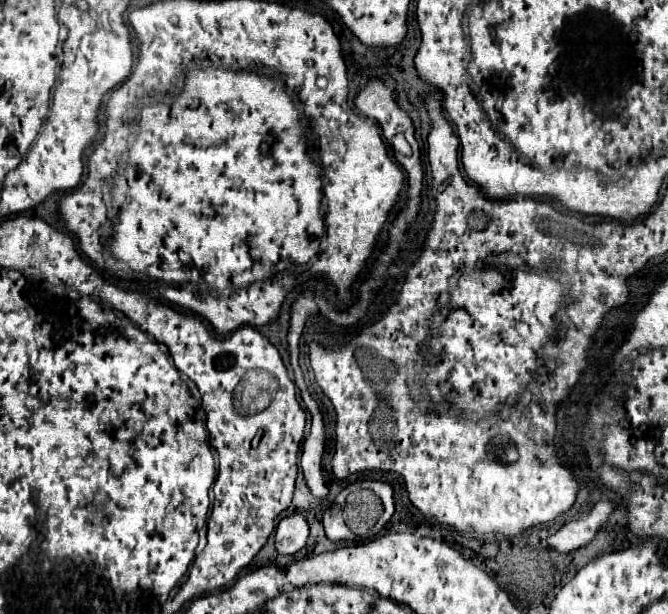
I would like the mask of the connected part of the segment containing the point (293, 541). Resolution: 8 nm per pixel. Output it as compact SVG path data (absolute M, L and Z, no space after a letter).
M292 513L284 517L274 535L274 545L280 555L294 555L298 553L308 539L308 523L302 513Z

